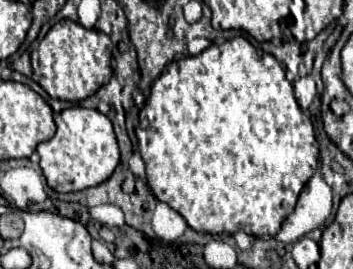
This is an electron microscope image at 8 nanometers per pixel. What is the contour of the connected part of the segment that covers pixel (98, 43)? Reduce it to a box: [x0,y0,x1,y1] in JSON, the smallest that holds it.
[38,19,112,103]

